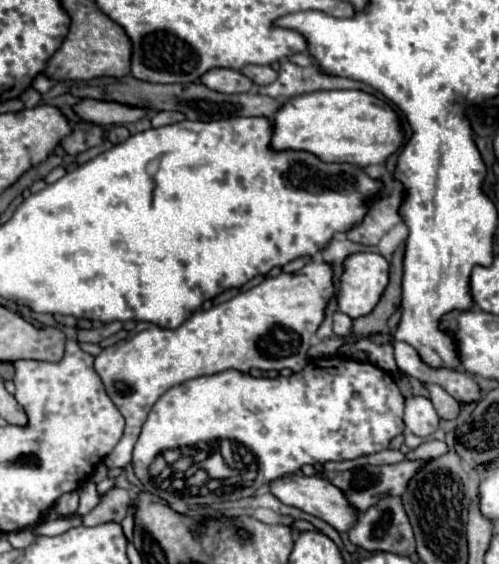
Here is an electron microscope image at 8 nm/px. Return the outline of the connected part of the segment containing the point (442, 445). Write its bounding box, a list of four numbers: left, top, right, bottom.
[407,441,449,459]

